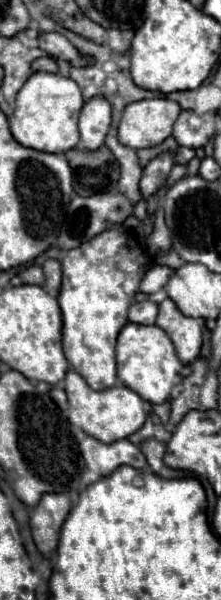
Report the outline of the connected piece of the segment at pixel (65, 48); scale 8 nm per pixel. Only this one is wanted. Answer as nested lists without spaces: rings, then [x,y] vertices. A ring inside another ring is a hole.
[[[41,33],[39,47],[43,51],[47,51],[51,57],[67,61],[73,67],[87,67],[87,65],[91,65],[91,59],[85,57],[85,55],[81,55],[73,47],[73,43],[69,39],[65,39],[63,35],[59,35],[59,33]]]

